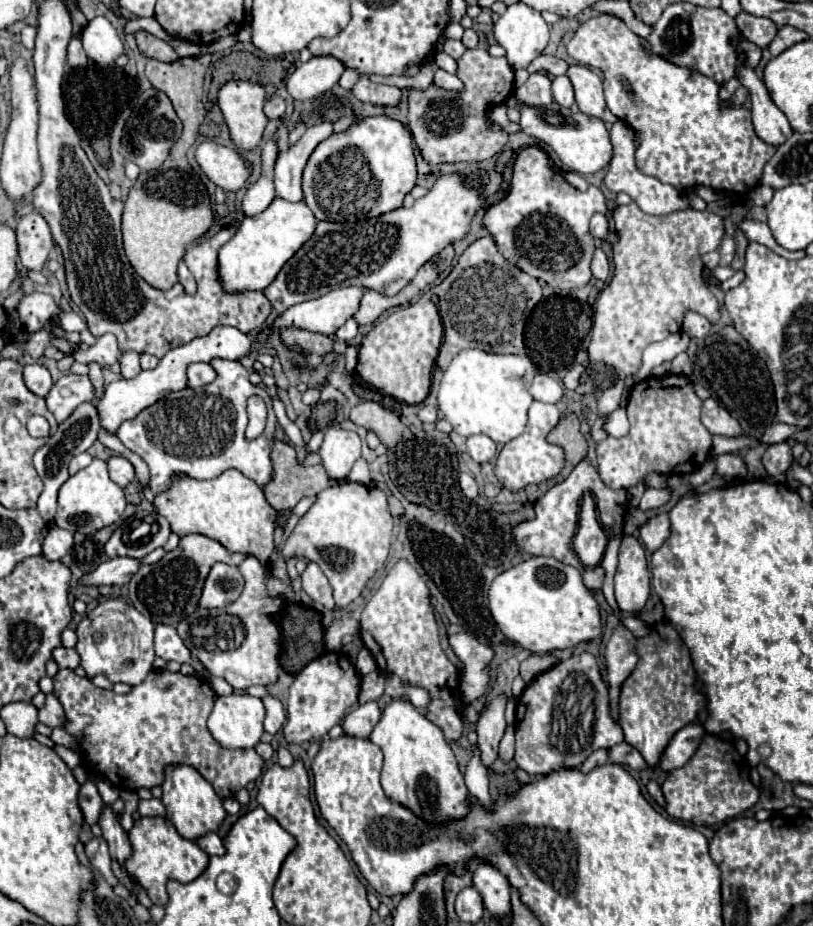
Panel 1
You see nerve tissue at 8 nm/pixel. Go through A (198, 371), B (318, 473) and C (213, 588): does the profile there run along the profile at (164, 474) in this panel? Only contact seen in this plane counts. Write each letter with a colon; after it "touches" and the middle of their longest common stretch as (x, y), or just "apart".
A: touches (209, 383)
B: touches (272, 464)
C: apart

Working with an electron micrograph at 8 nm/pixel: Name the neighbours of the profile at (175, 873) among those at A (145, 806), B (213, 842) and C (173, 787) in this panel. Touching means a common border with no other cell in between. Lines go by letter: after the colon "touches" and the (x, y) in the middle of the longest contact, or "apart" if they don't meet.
A: touches (153, 816)
B: touches (202, 849)
C: touches (178, 831)

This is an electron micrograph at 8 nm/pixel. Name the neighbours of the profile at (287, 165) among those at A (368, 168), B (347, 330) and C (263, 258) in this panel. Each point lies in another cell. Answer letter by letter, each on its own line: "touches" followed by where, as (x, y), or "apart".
A: touches (306, 164)
B: apart
C: touches (288, 200)

